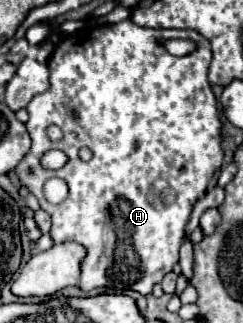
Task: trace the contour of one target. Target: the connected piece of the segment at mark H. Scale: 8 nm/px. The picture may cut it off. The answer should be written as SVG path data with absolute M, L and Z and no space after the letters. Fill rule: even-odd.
M130 18L118 24L86 26L80 32L68 34L56 44L48 58L52 88L36 94L26 106L30 114L26 128L32 138L32 148L16 166L16 172L20 182L38 198L42 210L52 216L50 234L54 242L74 240L88 250L78 282L82 290L90 292L106 286L116 290L136 290L146 296L178 262L178 248L192 208L206 194L224 156L222 122L218 118L214 92L206 78L210 60L210 42L202 34L194 30L142 28L134 26ZM170 38L194 40L196 50L186 56L172 56L160 46L160 40ZM52 124L64 134L58 142L52 142L46 134ZM82 146L92 150L90 162L78 158ZM52 148L62 150L68 156L68 164L60 170L42 170L40 156ZM52 176L66 180L70 188L70 194L62 204L50 204L42 194L44 182Z

